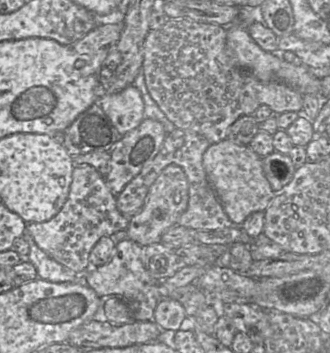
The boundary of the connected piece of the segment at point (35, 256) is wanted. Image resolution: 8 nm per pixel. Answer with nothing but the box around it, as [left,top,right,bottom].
[22,232,82,283]

